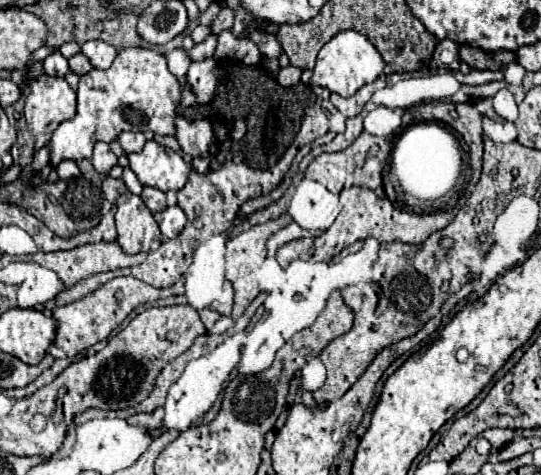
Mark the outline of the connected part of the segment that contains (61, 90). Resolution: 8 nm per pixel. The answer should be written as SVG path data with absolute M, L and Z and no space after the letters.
M42 74L40 78L32 80L26 96L24 118L28 130L36 138L36 150L44 148L50 142L52 132L64 120L72 120L76 116L76 104L76 92L64 78Z

